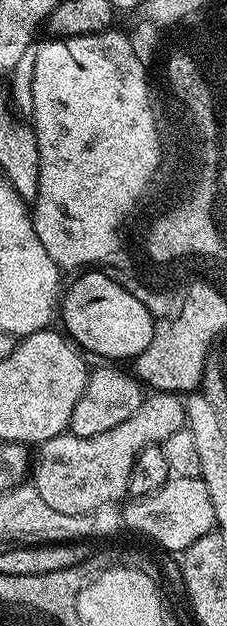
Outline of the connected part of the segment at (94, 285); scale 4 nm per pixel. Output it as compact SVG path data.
M85 270L78 276L81 277L66 292L64 289L59 300L59 320L65 323L68 339L78 349L106 356L109 362L132 361L143 354L151 346L154 334L155 317L149 313L150 305L107 278L101 270Z

